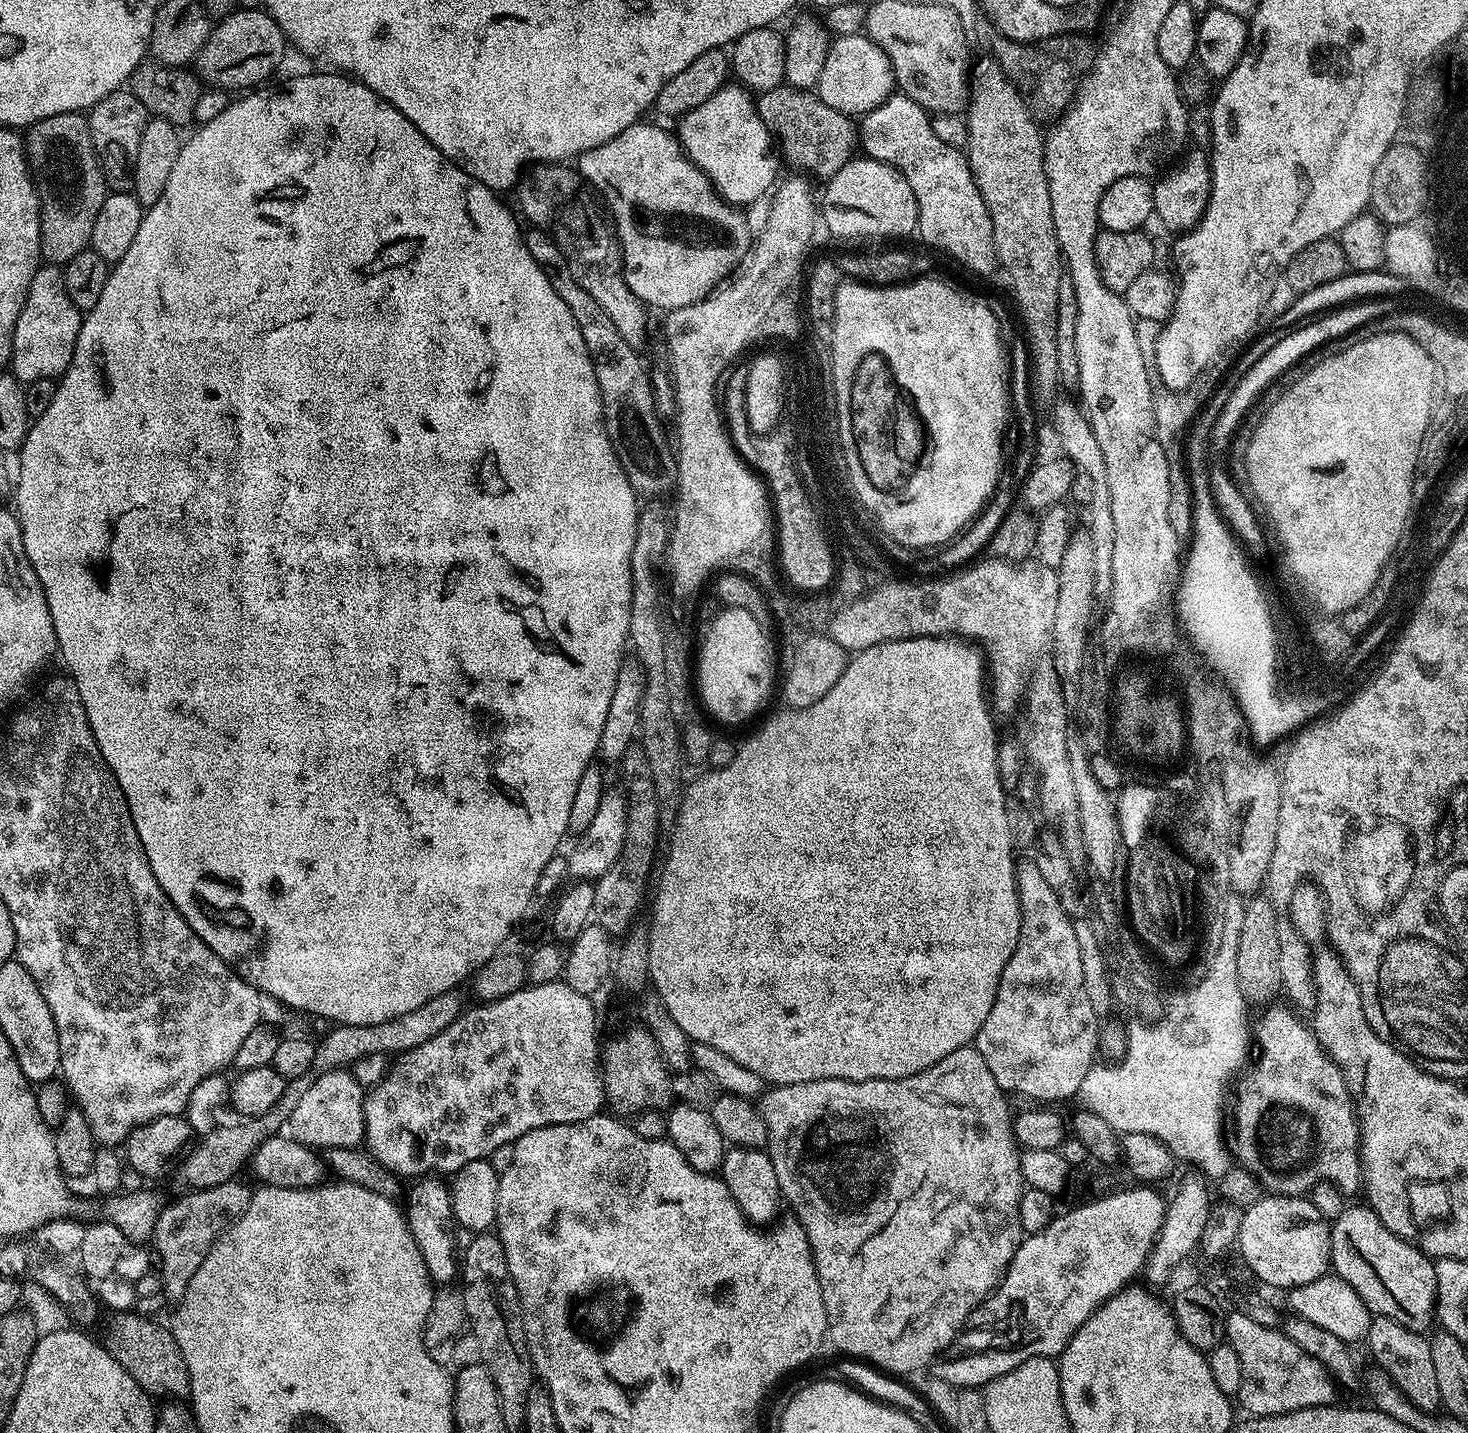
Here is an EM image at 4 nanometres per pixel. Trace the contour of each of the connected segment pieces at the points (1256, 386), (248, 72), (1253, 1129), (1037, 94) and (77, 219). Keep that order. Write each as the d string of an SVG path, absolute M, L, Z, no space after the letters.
M1379 297L1378 299L1360 300L1351 304L1343 305L1322 317L1313 319L1308 323L1299 325L1296 329L1285 333L1284 338L1280 339L1268 352L1257 355L1257 362L1251 366L1250 370L1241 377L1234 386L1234 392L1225 408L1215 420L1214 427L1211 429L1211 447L1218 450L1232 435L1240 428L1240 423L1244 420L1244 415L1256 404L1256 399L1279 378L1283 372L1288 372L1295 366L1296 362L1305 359L1309 353L1317 350L1328 340L1340 337L1342 334L1349 333L1350 330L1357 329L1359 325L1364 325L1372 321L1374 317L1385 316L1399 309L1400 304L1395 297Z
M259 7L243 8L223 17L206 38L194 61L195 71L201 81L209 80L209 85L225 90L252 90L263 85L260 83L279 66L280 59L284 56L284 44L286 45L284 31L267 11Z
M1276 1004L1273 1006L1273 1008L1268 1008L1265 1010L1264 1013L1260 1016L1260 1021L1256 1024L1256 1040L1254 1036L1254 1044L1256 1047L1256 1044L1258 1047L1260 1047L1260 1057L1256 1060L1256 1065L1253 1066L1252 1069L1249 1070L1248 1073L1245 1074L1244 1077L1241 1078L1240 1081L1237 1079L1235 1081L1236 1084L1236 1105L1232 1108L1232 1124L1234 1127L1236 1127L1236 1137L1233 1138L1232 1142L1230 1140L1230 1152L1231 1155L1234 1157L1235 1163L1239 1165L1241 1169L1244 1169L1247 1171L1250 1175L1253 1176L1253 1178L1257 1181L1259 1184L1259 1187L1263 1189L1265 1193L1271 1194L1273 1196L1304 1196L1305 1194L1311 1193L1312 1189L1316 1187L1317 1184L1330 1184L1333 1188L1338 1189L1338 1191L1341 1192L1342 1195L1344 1195L1346 1198L1352 1198L1352 1195L1355 1194L1356 1191L1361 1191L1362 1188L1362 1181L1364 1179L1364 1166L1360 1163L1360 1122L1356 1115L1356 1106L1352 1102L1352 1095L1348 1092L1348 1087L1346 1086L1346 1082L1344 1081L1344 1075L1342 1074L1342 1070L1339 1068L1338 1065L1333 1062L1330 1054L1326 1049L1323 1047L1323 1045L1320 1044L1319 1038L1316 1037L1315 1032L1312 1030L1311 1027L1307 1023L1304 1024L1302 1021L1299 1020L1298 1017L1295 1016L1297 1013L1293 1011L1291 1007L1283 1008L1282 1005Z
M995 33L992 55L1002 66L1003 72L1019 90L1033 119L1037 123L1057 121L1073 103L1079 91L1083 76L1095 64L1098 55L1096 46L1086 40L1085 35L1068 33L1062 36L1051 35L1044 40L1018 41Z
M63 112L54 114L54 118L42 118L42 122L31 125L26 132L26 155L34 173L36 193L40 196L40 254L47 263L63 266L68 263L74 254L85 251L92 243L92 231L94 230L94 218L98 218L98 210L102 210L102 202L110 189L104 179L104 170L100 167L100 159L96 157L96 151L92 145L92 131L88 125L88 118L84 112Z

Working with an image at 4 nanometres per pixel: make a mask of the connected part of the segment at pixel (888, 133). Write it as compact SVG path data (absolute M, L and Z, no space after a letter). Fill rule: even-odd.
M893 94L859 121L858 144L862 152L864 148L867 159L888 164L910 182L918 210L918 236L925 240L923 243L937 253L953 256L962 267L988 276L997 271L998 261L986 202L978 194L967 155L942 142L934 134L932 121L933 117L918 102L903 94Z

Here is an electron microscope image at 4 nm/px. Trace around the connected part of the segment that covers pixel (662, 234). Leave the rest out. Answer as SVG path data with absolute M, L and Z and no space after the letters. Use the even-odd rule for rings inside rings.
M634 123L622 130L622 134L610 138L610 142L586 150L578 157L578 172L604 195L612 211L614 235L624 255L626 286L630 286L632 293L645 305L671 310L690 306L709 295L717 287L722 272L742 252L749 251L754 232L748 229L748 220L739 207L720 199L703 170L688 159L673 133L671 136L656 124L644 123Z

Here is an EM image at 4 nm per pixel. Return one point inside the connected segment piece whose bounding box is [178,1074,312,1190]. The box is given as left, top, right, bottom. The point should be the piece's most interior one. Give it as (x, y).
(219, 1155)

